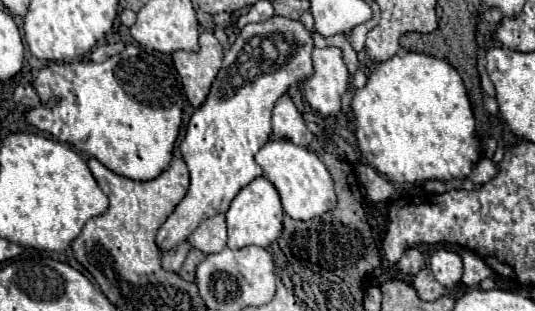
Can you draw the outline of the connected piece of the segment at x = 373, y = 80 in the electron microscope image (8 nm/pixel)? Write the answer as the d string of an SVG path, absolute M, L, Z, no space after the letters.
M398 53L392 59L378 63L368 77L368 83L356 91L352 99L356 115L356 139L362 157L392 183L416 183L416 181L452 181L466 179L474 165L484 157L482 143L476 135L476 121L468 101L466 87L458 71L444 59L436 59L424 53Z

